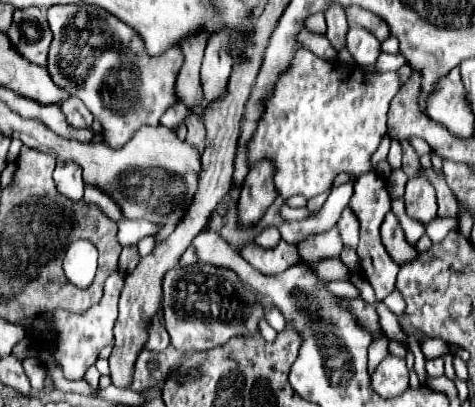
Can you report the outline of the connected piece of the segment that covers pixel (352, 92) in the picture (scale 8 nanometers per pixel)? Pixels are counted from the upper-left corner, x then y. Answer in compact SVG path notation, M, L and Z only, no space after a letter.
M300 47L290 63L290 69L278 79L274 97L266 103L268 111L268 143L270 161L276 165L276 187L282 199L292 195L304 195L306 199L316 197L332 187L338 173L346 171L352 177L372 169L370 155L378 149L386 135L386 113L392 97L398 93L398 73L380 73L376 69L362 69L358 65L330 63L308 49Z

